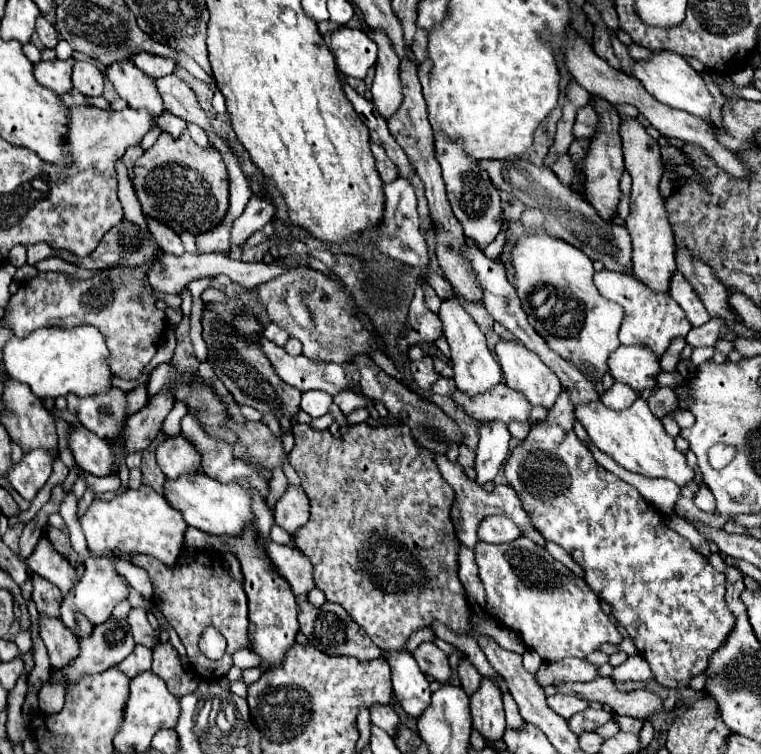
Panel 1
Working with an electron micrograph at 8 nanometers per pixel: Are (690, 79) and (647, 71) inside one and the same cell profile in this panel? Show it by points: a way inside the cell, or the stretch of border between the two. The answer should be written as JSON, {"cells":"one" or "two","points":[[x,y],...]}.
{"cells":"one","points":[[668,73]]}

